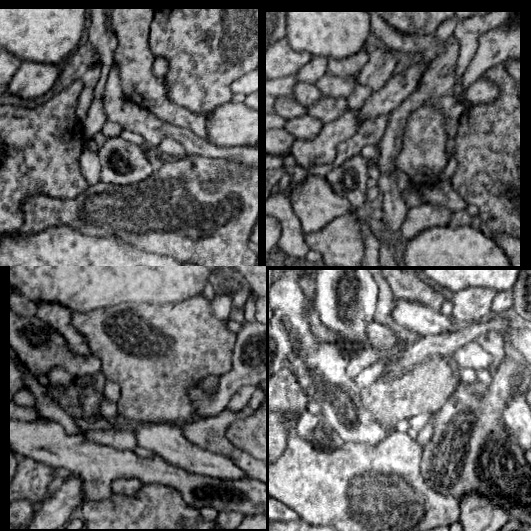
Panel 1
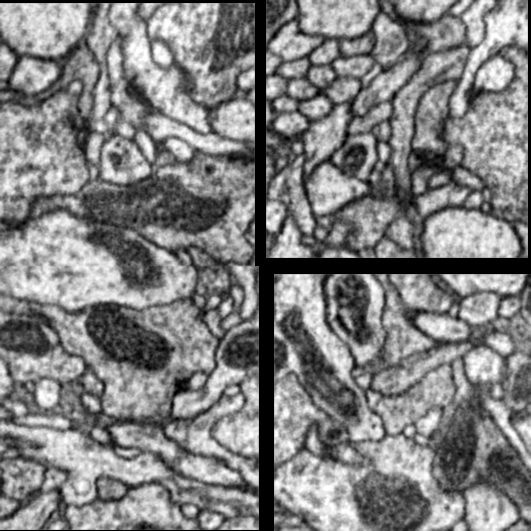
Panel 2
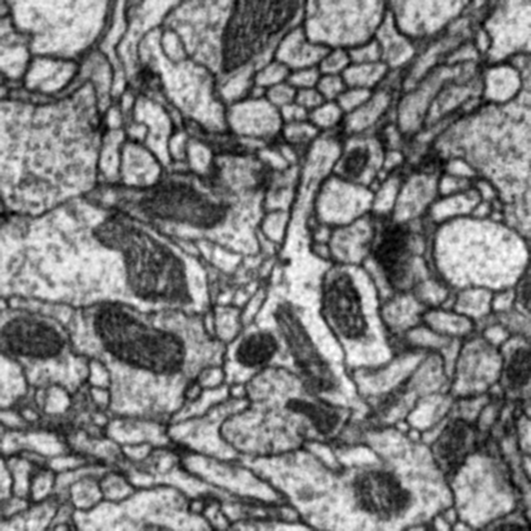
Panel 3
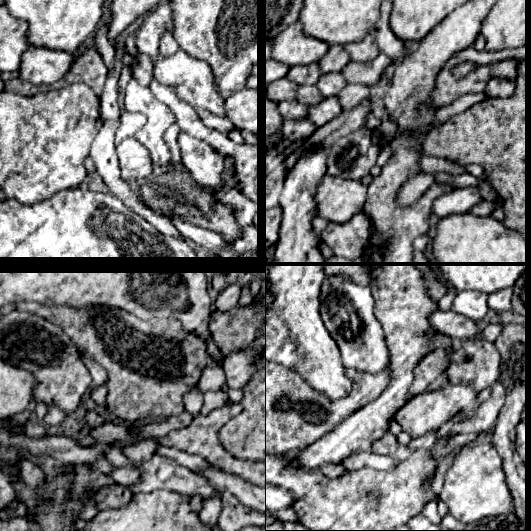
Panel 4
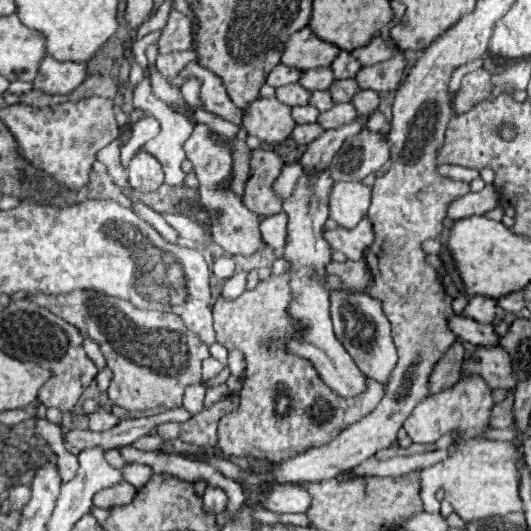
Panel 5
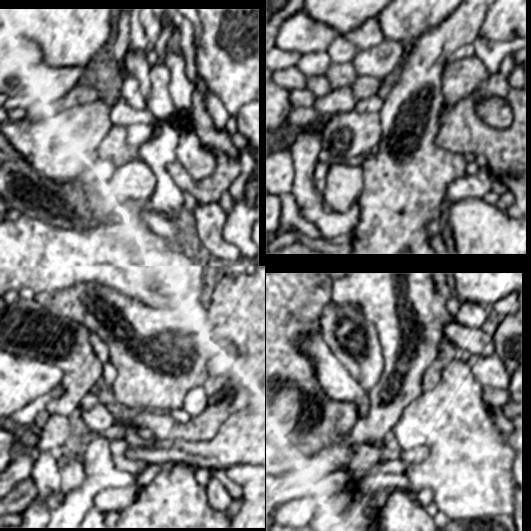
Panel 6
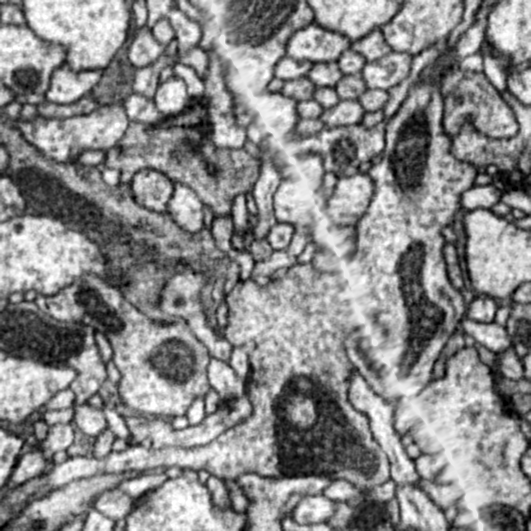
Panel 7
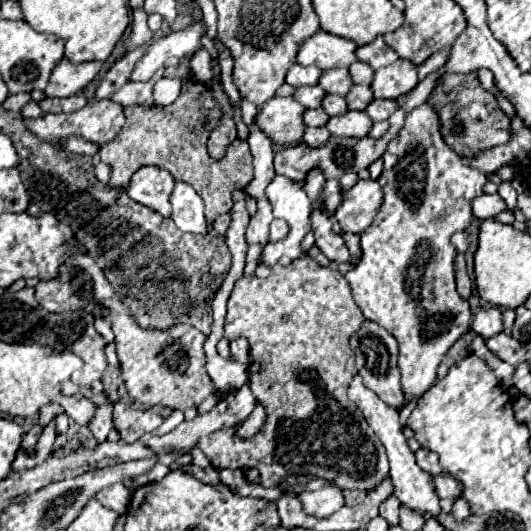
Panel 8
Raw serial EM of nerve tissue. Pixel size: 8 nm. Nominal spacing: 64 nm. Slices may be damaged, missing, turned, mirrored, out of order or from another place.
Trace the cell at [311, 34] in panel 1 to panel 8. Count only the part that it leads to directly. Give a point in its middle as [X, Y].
[355, 9]

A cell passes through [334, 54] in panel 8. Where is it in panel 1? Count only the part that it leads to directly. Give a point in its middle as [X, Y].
[280, 62]

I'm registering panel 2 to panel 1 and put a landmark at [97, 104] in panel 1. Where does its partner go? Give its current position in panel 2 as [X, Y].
[94, 98]

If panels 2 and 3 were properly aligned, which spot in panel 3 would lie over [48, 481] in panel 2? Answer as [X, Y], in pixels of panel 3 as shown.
[55, 482]

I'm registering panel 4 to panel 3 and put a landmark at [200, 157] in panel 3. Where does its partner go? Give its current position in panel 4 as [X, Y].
[191, 148]

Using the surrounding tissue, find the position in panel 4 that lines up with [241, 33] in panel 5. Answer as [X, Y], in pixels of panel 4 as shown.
[232, 24]

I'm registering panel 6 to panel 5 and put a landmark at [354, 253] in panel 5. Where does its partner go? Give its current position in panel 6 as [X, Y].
[345, 236]

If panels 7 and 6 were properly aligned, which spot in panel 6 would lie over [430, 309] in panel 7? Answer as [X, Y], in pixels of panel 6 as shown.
[420, 318]

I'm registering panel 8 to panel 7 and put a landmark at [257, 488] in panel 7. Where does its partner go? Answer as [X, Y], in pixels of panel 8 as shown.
[254, 481]

